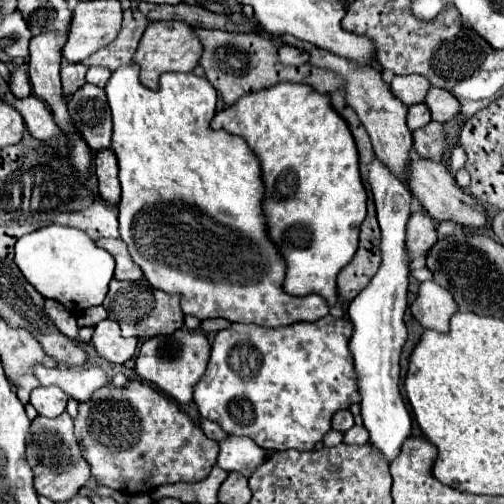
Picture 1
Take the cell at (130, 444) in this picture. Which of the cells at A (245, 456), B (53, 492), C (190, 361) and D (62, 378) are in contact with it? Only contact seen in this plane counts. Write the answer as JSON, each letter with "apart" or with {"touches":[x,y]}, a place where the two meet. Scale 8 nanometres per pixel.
{"A":{"touches":[218,452]},"B":{"touches":[81,449]},"C":{"touches":[160,392]},"D":{"touches":[93,394]}}

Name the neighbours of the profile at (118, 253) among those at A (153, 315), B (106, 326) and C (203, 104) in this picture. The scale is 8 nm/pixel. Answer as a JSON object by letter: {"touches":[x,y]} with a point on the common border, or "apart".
{"A":{"touches":[128,280]},"B":"apart","C":{"touches":[135,262]}}

